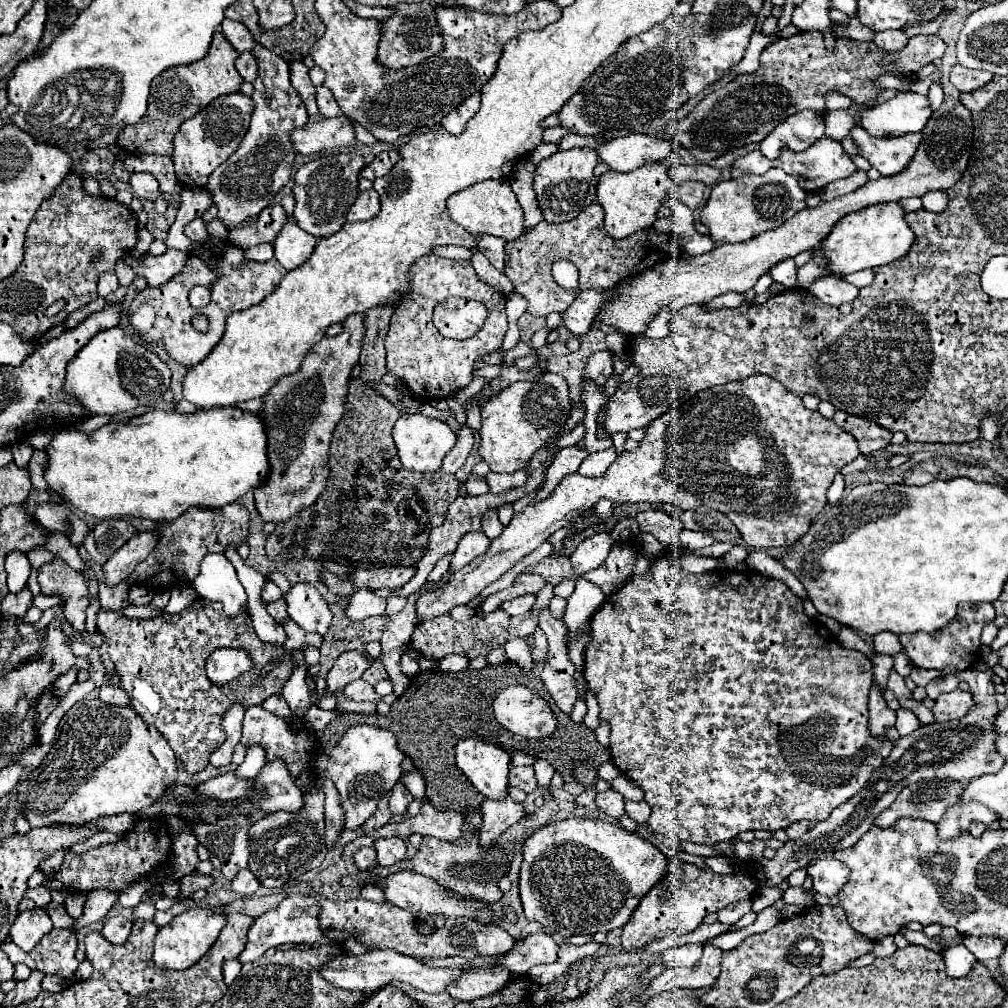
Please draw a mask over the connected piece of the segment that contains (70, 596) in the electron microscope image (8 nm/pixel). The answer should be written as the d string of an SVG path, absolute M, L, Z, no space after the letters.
M56 558L52 564L42 566L38 572L38 582L44 594L56 594L66 600L64 616L70 626L84 636L84 642L94 648L102 646L102 636L98 632L86 632L86 608L88 608L88 586L82 580L82 574L64 564L64 560Z

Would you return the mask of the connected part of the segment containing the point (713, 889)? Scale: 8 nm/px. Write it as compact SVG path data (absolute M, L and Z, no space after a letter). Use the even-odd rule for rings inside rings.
M684 864L682 870L670 870L640 902L638 910L630 918L630 922L622 928L622 950L642 950L652 940L666 938L670 934L682 936L698 928L706 914L718 912L724 906L740 900L754 898L758 890L758 880L754 878L754 870L748 864L740 864L736 872L728 876L720 876L712 870L700 870L694 864Z

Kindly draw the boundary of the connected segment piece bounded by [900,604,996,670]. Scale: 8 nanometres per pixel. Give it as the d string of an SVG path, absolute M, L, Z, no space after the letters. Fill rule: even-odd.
M962 604L958 608L958 614L954 622L950 622L946 628L936 632L914 632L900 636L902 648L910 656L912 664L926 670L944 670L944 666L956 666L958 670L970 668L980 658L980 632L986 624L990 624L996 618L992 604Z

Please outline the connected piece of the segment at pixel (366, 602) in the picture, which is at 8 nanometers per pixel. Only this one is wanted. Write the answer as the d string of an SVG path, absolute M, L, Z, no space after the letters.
M358 590L350 598L344 612L350 622L362 622L370 616L384 614L384 608L386 608L386 598L376 596L376 592L372 592L372 590Z

